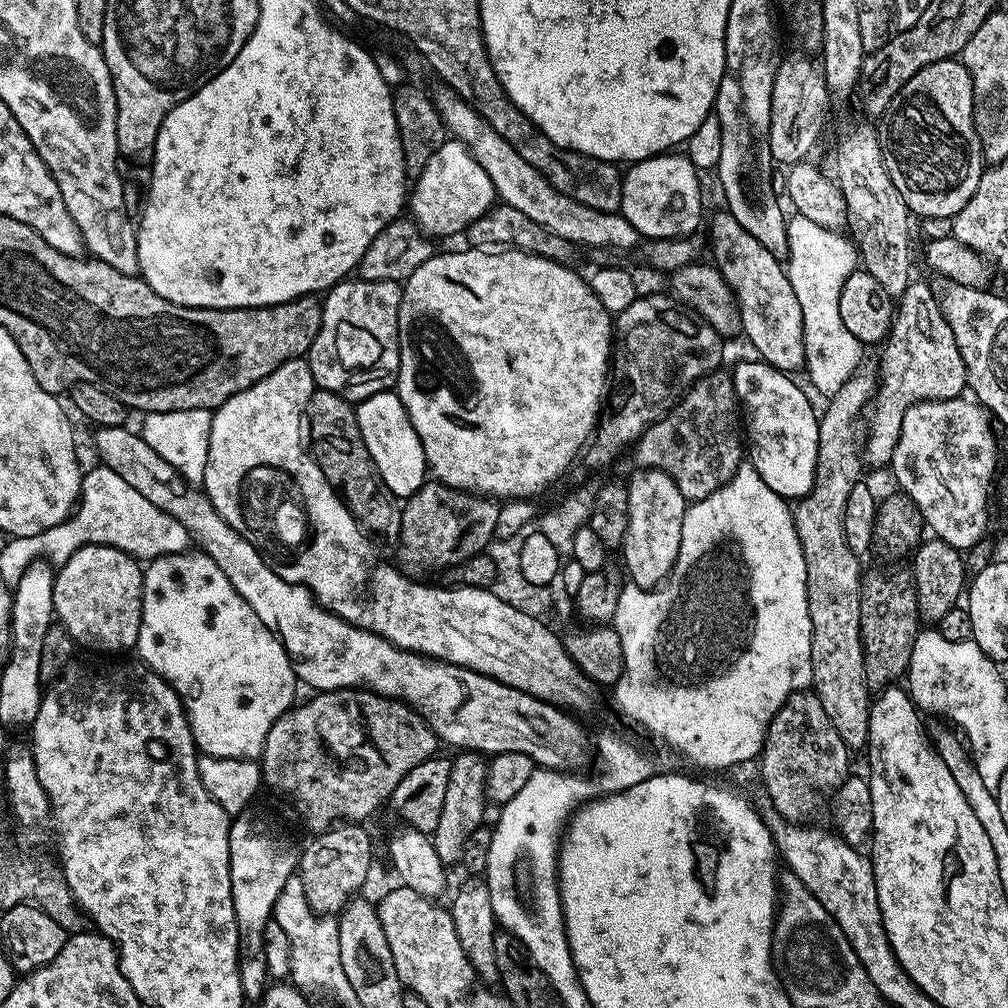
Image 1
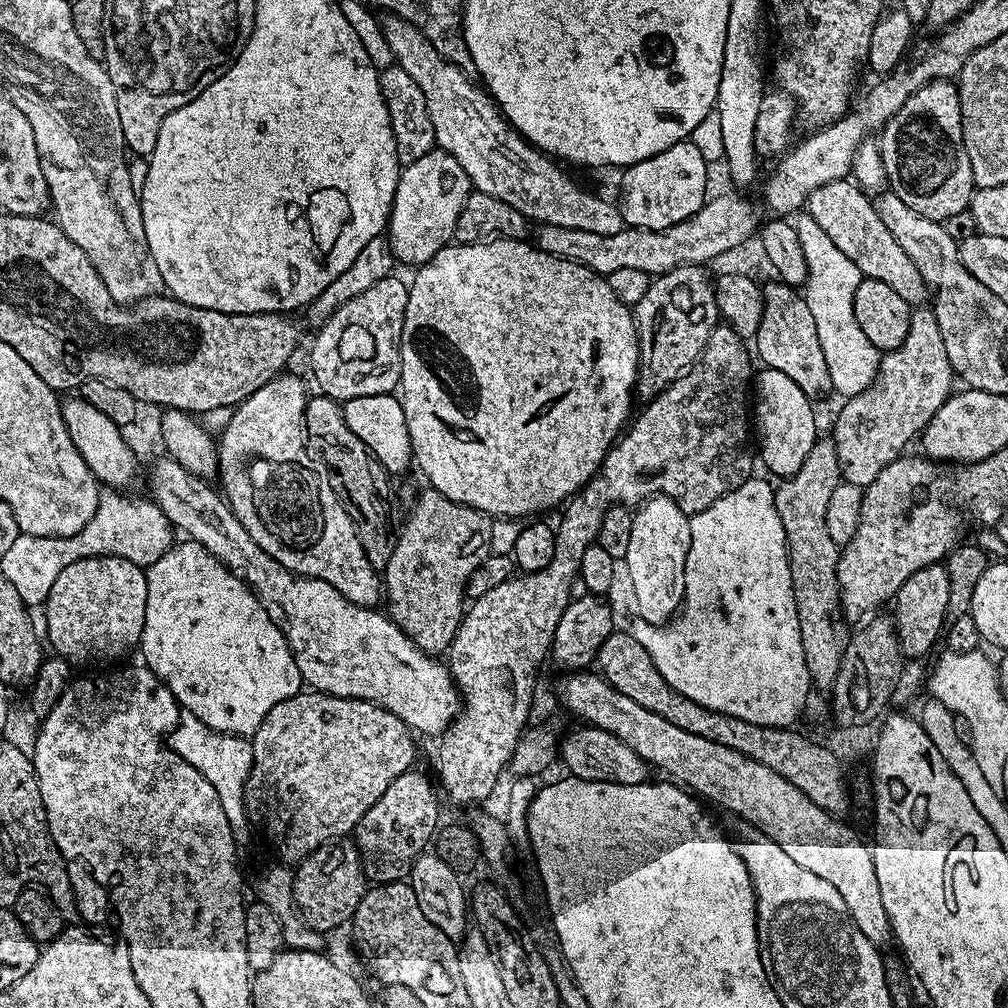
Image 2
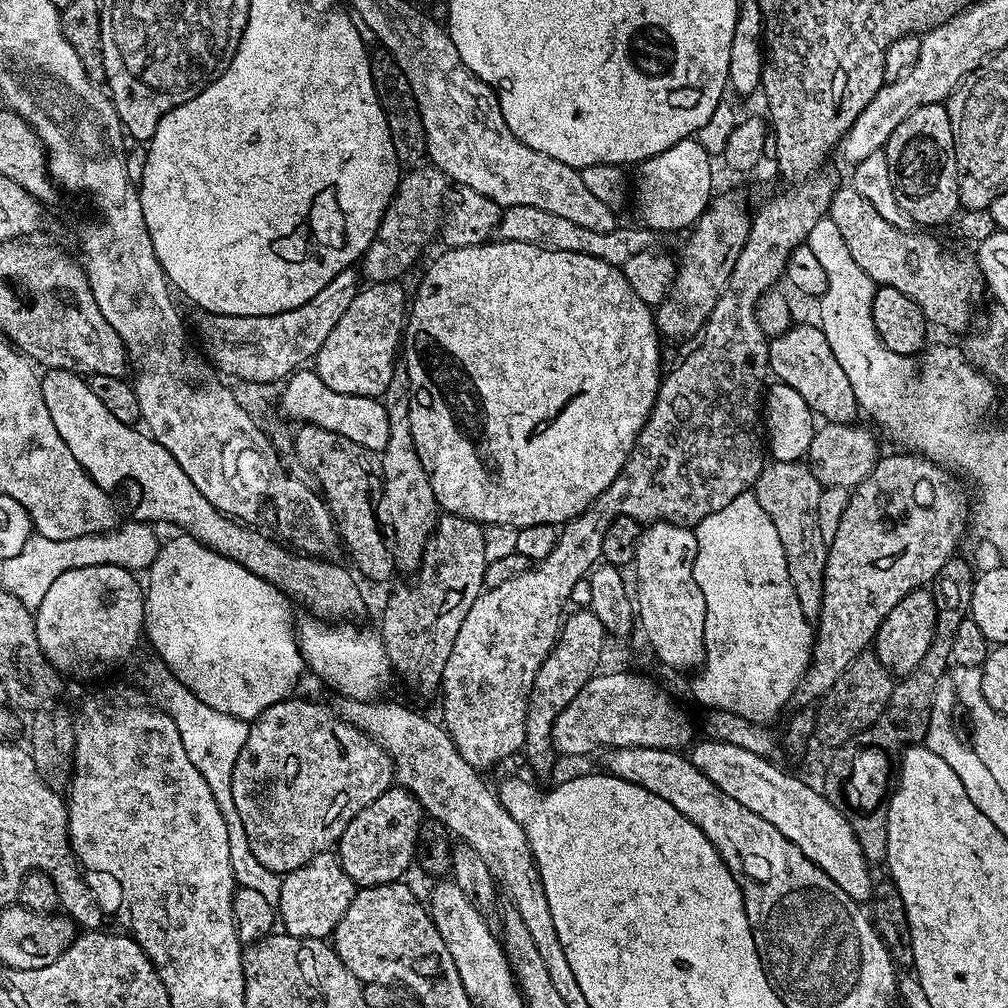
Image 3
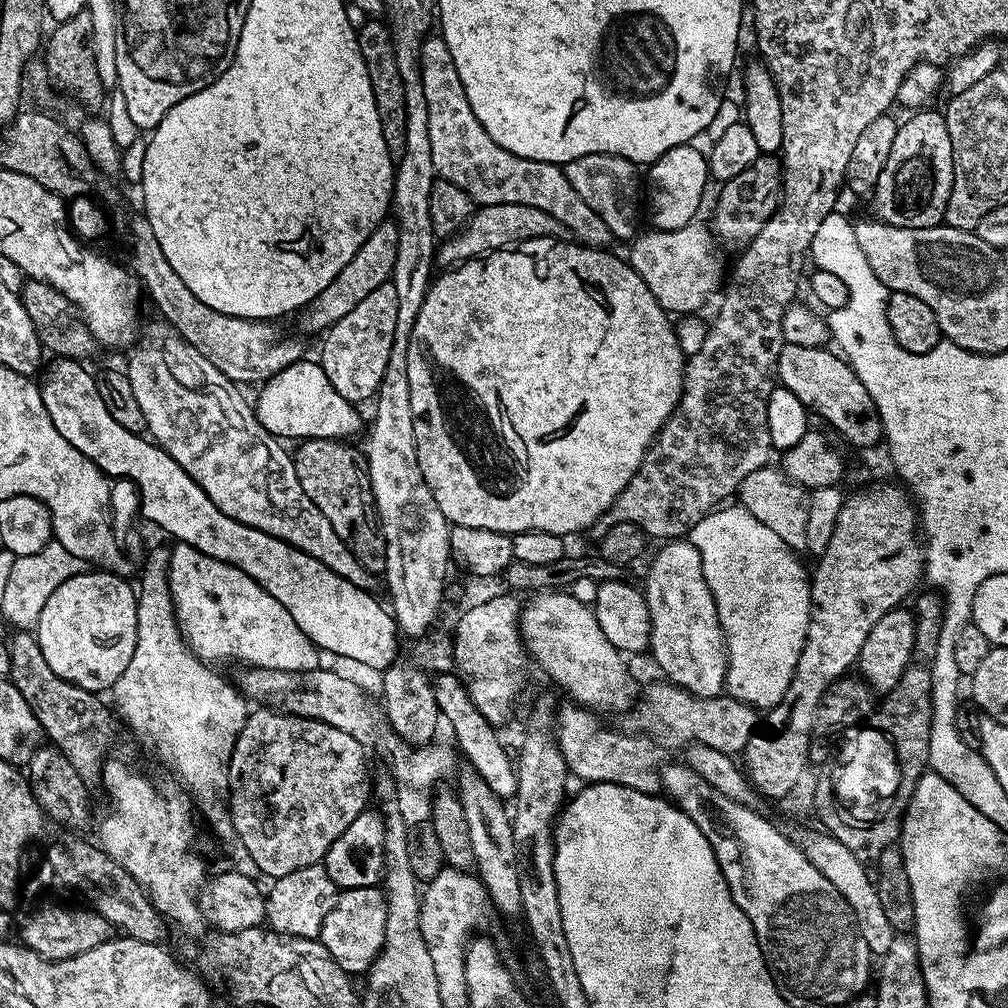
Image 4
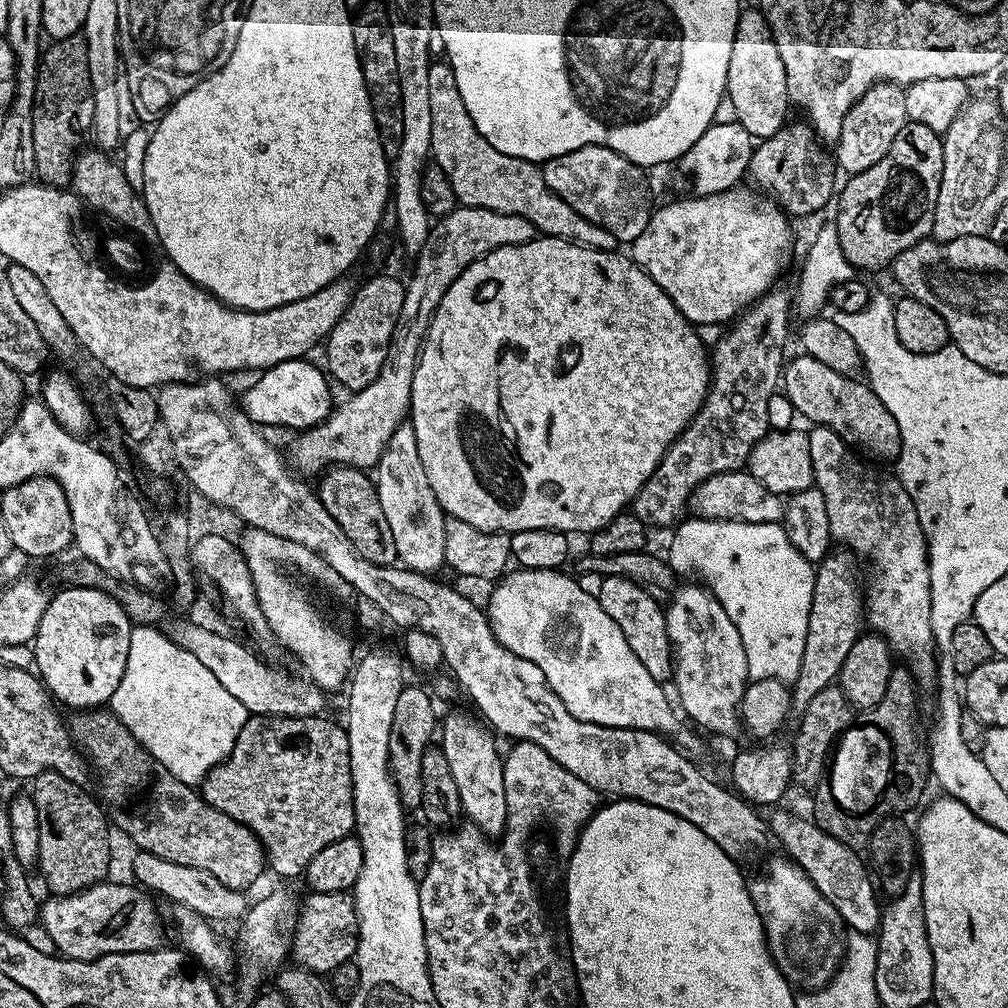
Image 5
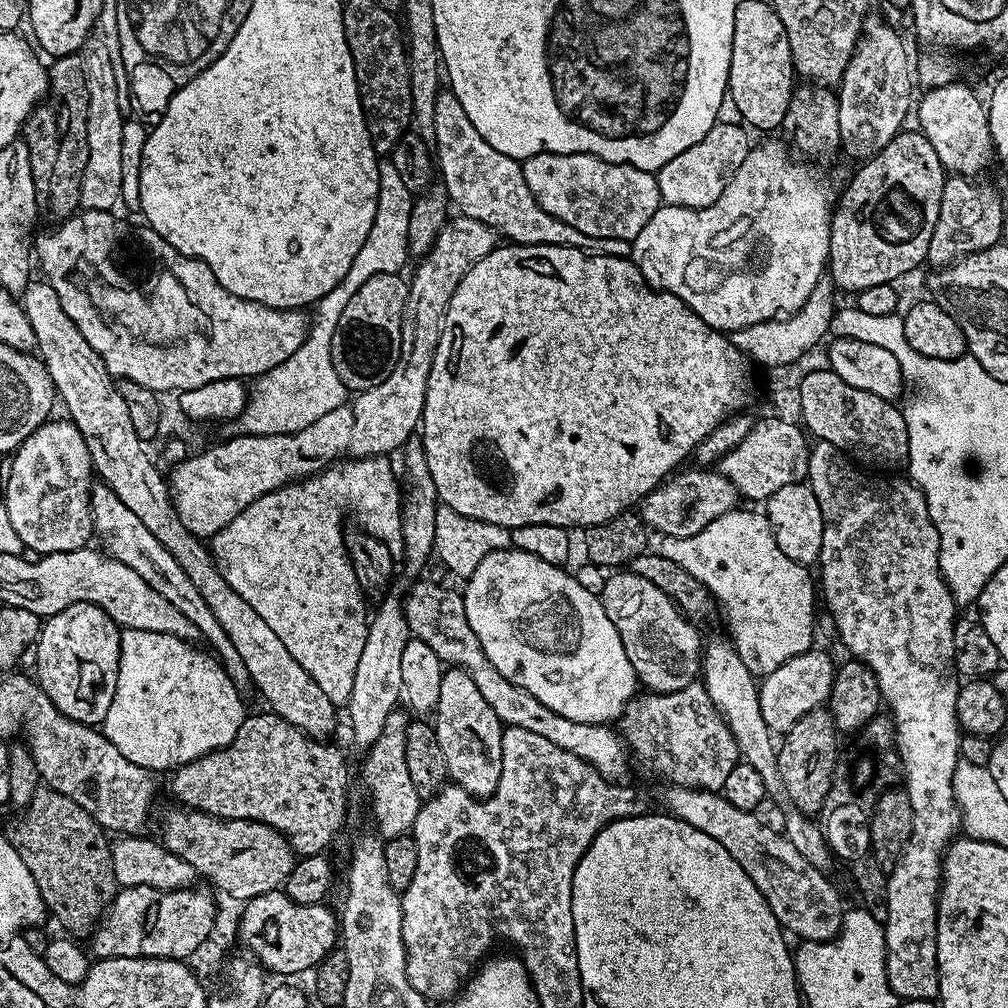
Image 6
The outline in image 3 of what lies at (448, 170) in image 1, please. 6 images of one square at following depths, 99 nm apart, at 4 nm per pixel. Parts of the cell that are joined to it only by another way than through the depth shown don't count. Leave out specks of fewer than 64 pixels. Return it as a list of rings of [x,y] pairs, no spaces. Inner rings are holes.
[[[424,167],[409,171],[412,173],[409,176],[407,173],[396,185],[396,192],[388,203],[372,245],[364,251],[362,257],[362,276],[365,281],[387,284],[404,278],[400,276],[406,275],[415,266],[424,247],[437,235],[446,207],[446,197],[450,192],[450,181],[439,168]]]

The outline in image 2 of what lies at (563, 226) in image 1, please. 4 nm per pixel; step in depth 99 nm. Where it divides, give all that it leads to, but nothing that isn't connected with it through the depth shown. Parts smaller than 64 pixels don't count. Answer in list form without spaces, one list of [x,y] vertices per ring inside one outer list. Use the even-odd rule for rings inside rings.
[[[391,14],[385,15],[379,21],[380,30],[385,36],[387,42],[390,44],[391,50],[395,56],[395,63],[402,66],[402,70],[406,70],[406,74],[410,74],[410,78],[414,78],[414,82],[418,82],[418,87],[422,89],[422,98],[426,98],[426,110],[430,110],[430,122],[434,126],[434,138],[436,139],[436,147],[442,149],[446,154],[450,154],[458,162],[458,166],[462,166],[462,170],[466,170],[466,174],[470,178],[473,189],[478,192],[485,192],[494,198],[498,198],[502,202],[506,202],[511,208],[517,210],[525,210],[524,208],[536,208],[537,221],[540,224],[553,224],[554,226],[566,226],[570,230],[590,230],[594,234],[618,234],[626,225],[624,222],[624,215],[620,213],[619,207],[610,202],[602,202],[602,198],[597,196],[591,187],[583,188],[576,180],[571,180],[566,173],[563,172],[561,165],[555,159],[549,158],[545,153],[541,152],[539,148],[532,147],[511,124],[504,118],[504,113],[500,111],[495,100],[488,95],[483,87],[478,86],[477,81],[473,79],[465,69],[458,67],[441,54],[430,42],[430,38],[426,38],[426,34],[422,30],[418,30],[418,26],[414,26],[409,20],[403,20],[401,16],[393,16]]]

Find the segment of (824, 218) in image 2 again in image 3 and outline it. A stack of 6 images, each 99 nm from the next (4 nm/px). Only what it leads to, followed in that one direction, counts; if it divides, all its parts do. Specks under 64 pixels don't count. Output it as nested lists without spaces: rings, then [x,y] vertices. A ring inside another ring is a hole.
[[[850,186],[833,191],[830,219],[838,226],[842,242],[846,242],[846,250],[850,250],[850,258],[862,266],[873,284],[902,290],[906,298],[915,300],[924,311],[929,325],[936,327],[937,324],[948,332],[961,333],[969,327],[976,303],[986,296],[984,275],[971,251],[959,252],[938,237],[927,236],[924,230],[895,228]]]

